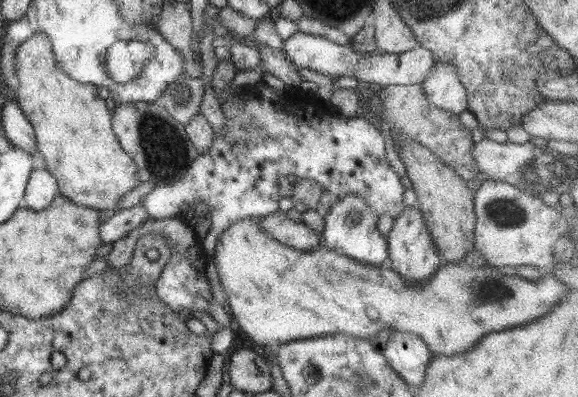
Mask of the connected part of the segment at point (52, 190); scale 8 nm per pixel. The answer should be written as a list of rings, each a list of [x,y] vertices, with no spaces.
[[[32,169],[24,188],[26,207],[33,211],[44,210],[57,195],[56,179],[46,169]]]

